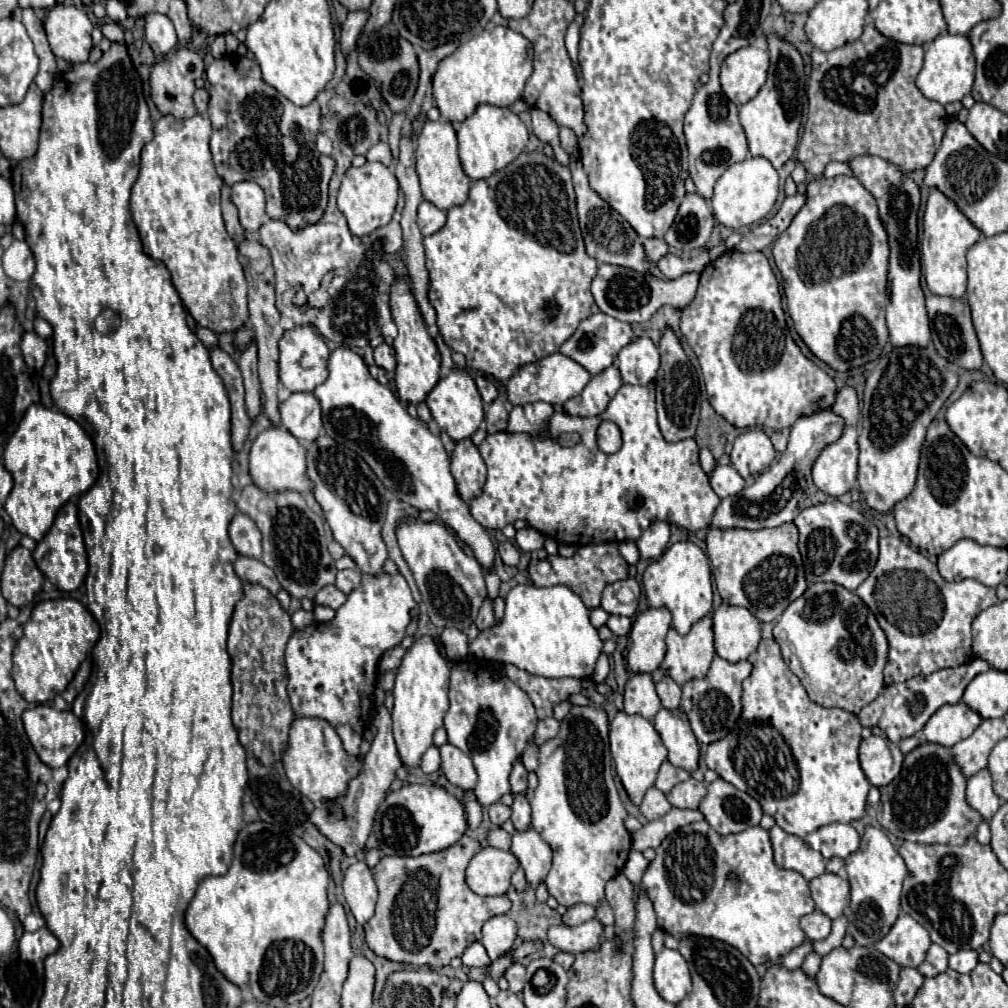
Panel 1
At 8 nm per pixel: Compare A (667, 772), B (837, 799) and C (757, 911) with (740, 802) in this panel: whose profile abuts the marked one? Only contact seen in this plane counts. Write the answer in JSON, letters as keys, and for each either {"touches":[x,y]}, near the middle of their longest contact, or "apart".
{"A":"apart","B":{"touches":[744,792]},"C":{"touches":[728,834]}}

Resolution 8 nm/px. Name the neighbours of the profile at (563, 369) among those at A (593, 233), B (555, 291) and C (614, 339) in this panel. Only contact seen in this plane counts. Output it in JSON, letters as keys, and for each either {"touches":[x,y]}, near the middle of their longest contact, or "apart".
{"A":"apart","B":{"touches":[532,362]},"C":{"touches":[576,361]}}

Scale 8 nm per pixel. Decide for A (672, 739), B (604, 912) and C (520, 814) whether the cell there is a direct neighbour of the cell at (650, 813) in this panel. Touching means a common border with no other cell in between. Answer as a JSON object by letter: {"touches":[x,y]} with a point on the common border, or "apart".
{"A":"apart","B":"apart","C":"apart"}

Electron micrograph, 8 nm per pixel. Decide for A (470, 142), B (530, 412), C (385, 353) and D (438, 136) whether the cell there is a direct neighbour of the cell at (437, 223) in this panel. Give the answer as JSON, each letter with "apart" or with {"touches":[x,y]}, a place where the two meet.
{"A":"apart","B":"apart","C":"apart","D":{"touches":[434,204]}}

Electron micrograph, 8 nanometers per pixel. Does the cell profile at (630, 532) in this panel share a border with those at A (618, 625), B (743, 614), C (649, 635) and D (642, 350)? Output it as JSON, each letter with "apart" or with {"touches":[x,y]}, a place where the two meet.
{"A":"apart","B":"apart","C":"apart","D":{"touches":[638,384]}}

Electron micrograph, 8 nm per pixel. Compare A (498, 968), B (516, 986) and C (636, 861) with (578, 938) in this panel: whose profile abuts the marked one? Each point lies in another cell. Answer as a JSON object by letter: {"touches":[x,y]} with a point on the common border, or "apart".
{"A":"apart","B":"apart","C":"apart"}

